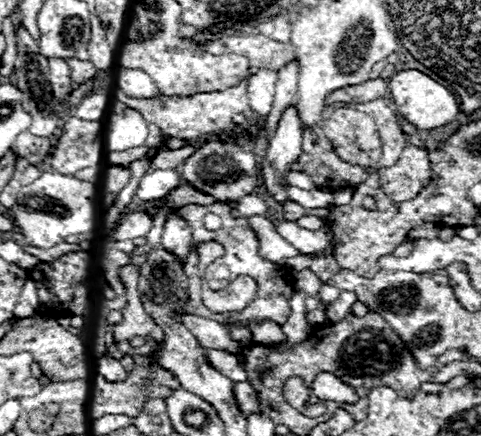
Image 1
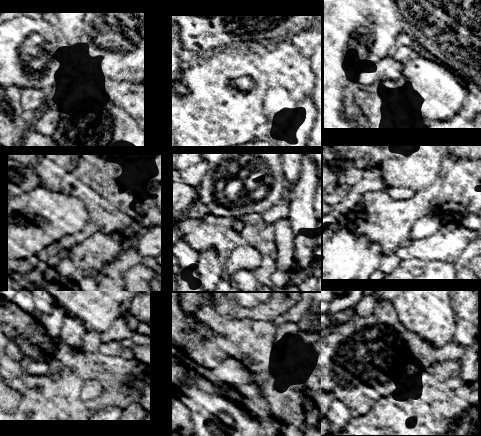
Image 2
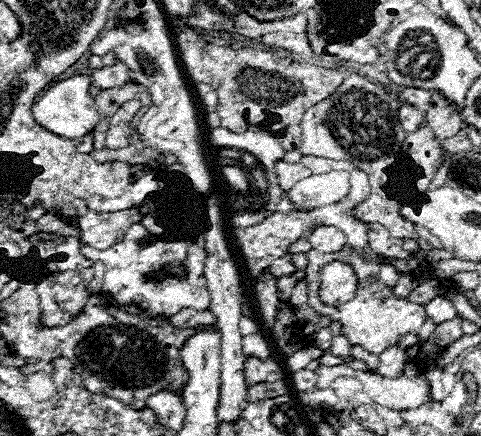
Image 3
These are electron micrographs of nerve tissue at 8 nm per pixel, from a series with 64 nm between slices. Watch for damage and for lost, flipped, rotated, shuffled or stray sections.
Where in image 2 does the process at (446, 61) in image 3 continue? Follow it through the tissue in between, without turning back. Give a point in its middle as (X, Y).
(8, 70)

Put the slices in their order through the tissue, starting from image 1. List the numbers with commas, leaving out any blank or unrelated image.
1, 2, 3

